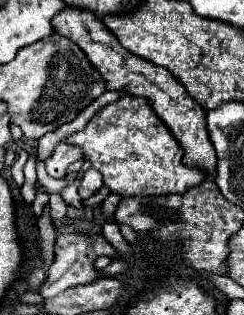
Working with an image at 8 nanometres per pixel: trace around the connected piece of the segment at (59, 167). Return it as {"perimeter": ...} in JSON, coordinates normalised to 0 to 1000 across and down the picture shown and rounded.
{"perimeter":[[[250,444],[225,463],[217,489],[184,508],[193,552],[217,565],[258,565],[275,552],[275,533],[316,508],[340,508],[340,476],[324,476],[324,463],[291,463],[275,444]]]}

